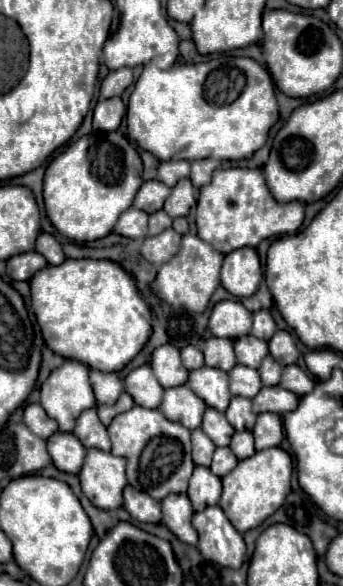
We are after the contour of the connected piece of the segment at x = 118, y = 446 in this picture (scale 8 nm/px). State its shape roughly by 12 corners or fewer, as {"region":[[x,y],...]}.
{"region":[[158,408],[112,420],[130,486],[162,500],[194,470],[188,428]]}

